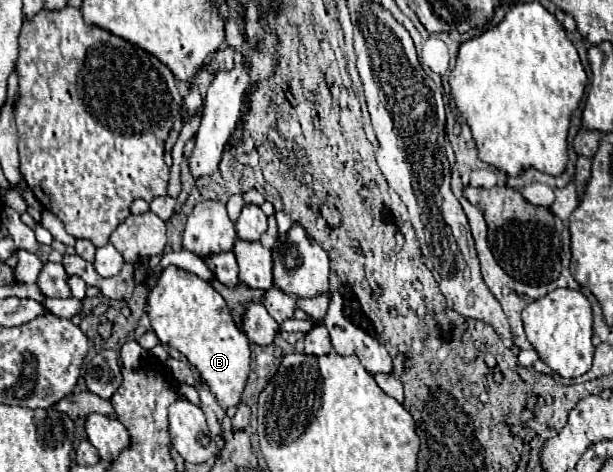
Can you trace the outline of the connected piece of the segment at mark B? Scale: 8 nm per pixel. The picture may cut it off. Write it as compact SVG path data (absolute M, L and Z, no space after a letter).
M167 266L149 292L147 306L151 328L157 338L179 350L193 366L197 366L201 378L211 386L221 408L237 406L249 376L251 350L247 336L235 326L223 296L197 274L185 272L177 266Z

